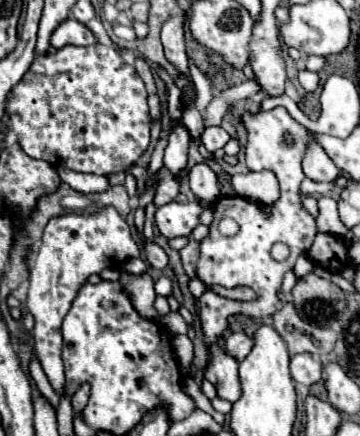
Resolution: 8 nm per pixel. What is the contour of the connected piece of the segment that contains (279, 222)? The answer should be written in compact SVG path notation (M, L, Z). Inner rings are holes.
M275 107L271 111L259 111L259 113L245 113L241 117L243 127L247 129L247 165L249 171L263 171L271 169L277 173L279 185L281 185L281 197L271 205L271 211L265 213L259 203L251 203L247 197L219 197L213 203L213 223L209 225L209 235L201 241L201 255L199 255L199 265L197 265L197 277L205 283L207 291L199 299L201 307L201 329L203 329L203 343L209 349L209 361L203 369L203 375L207 381L211 381L217 389L217 395L227 401L237 401L241 395L239 387L239 361L227 353L223 345L219 345L219 339L225 335L229 327L229 317L233 315L245 315L251 319L265 319L279 311L283 303L277 297L277 289L283 281L283 275L293 269L297 257L305 253L315 235L317 235L317 225L315 217L301 205L303 203L303 193L301 193L301 181L305 179L301 171L301 159L307 147L309 133L303 125L299 125L283 107ZM221 217L231 217L239 225L239 233L233 237L223 237L219 235L219 219ZM273 243L285 243L291 249L291 255L287 261L277 263L271 259L269 251ZM221 285L221 287L235 287L235 285L247 285L257 293L255 301L231 301L215 293L211 287Z

